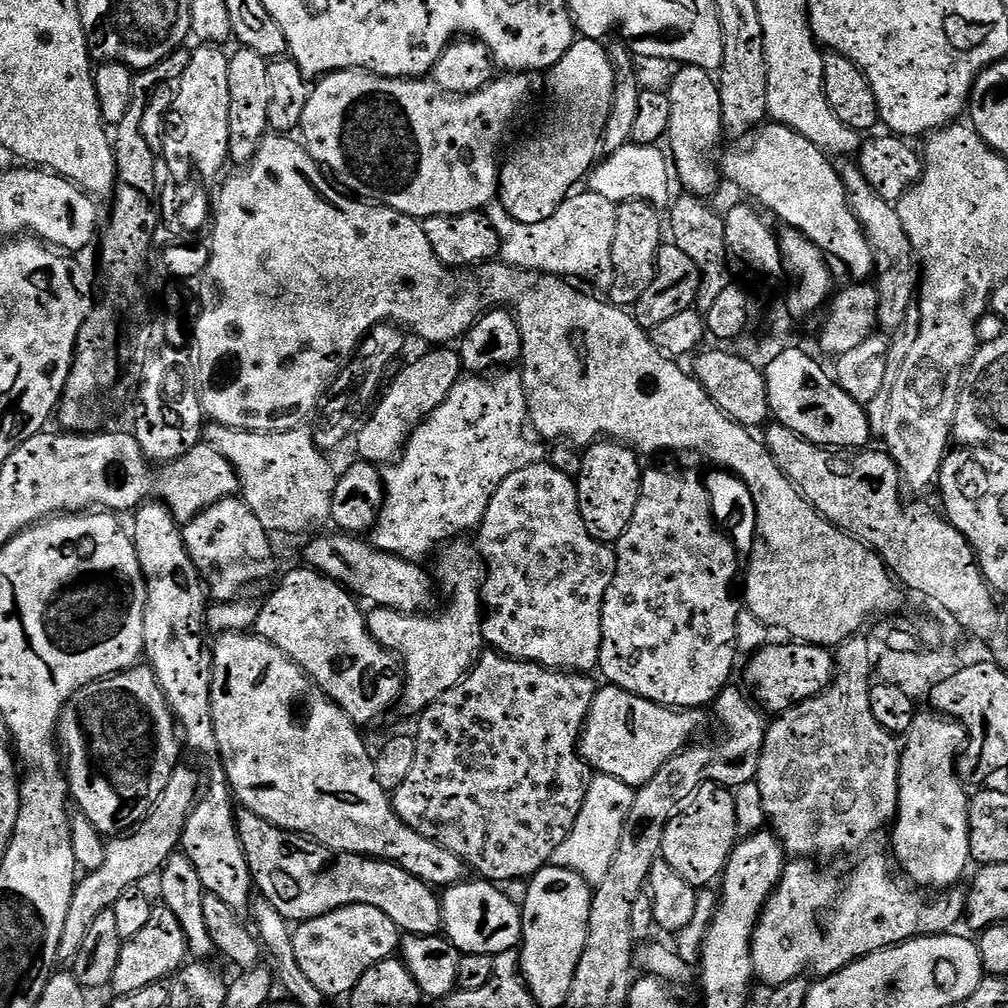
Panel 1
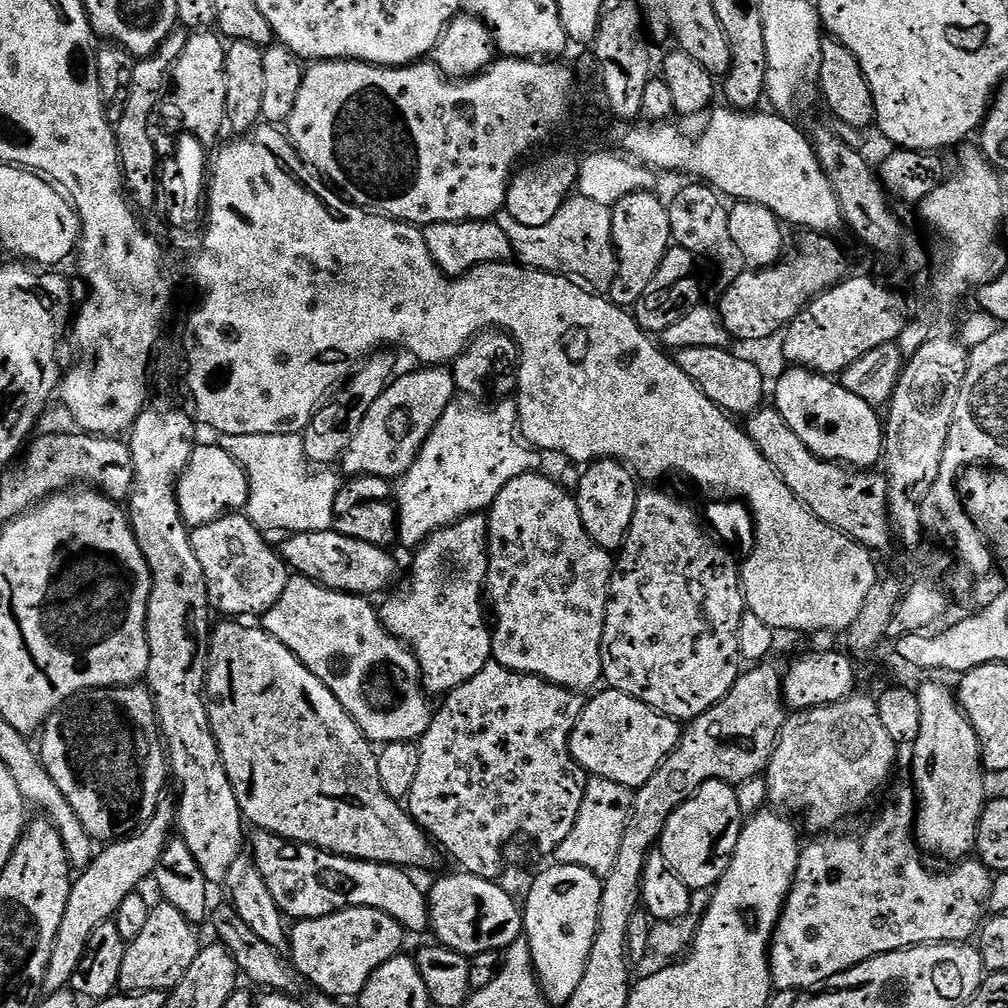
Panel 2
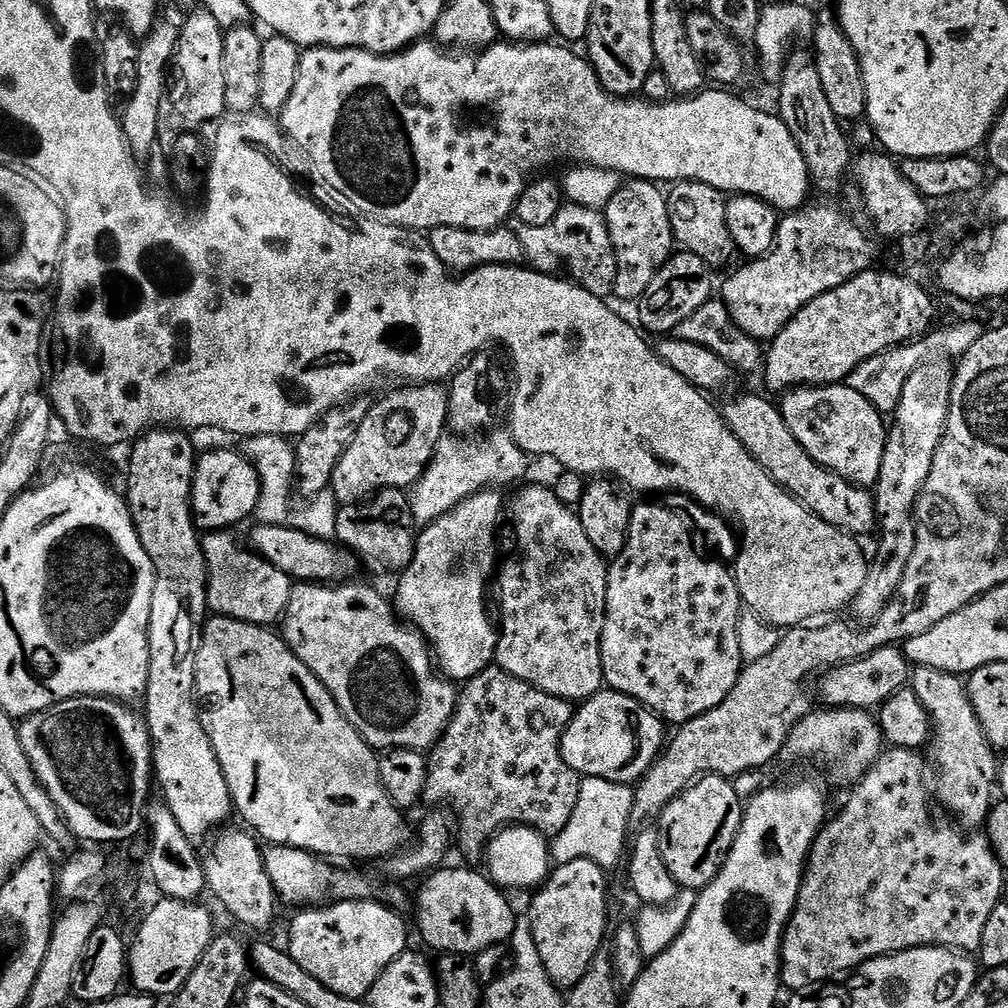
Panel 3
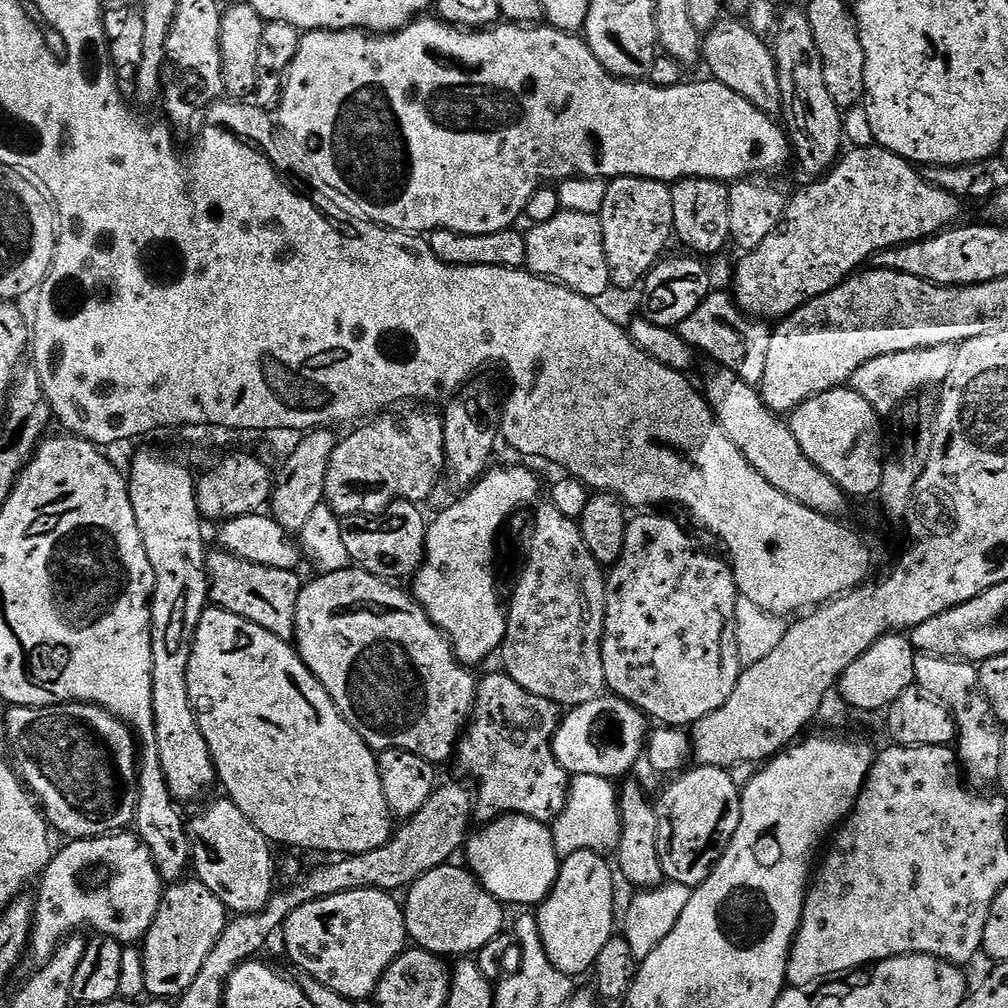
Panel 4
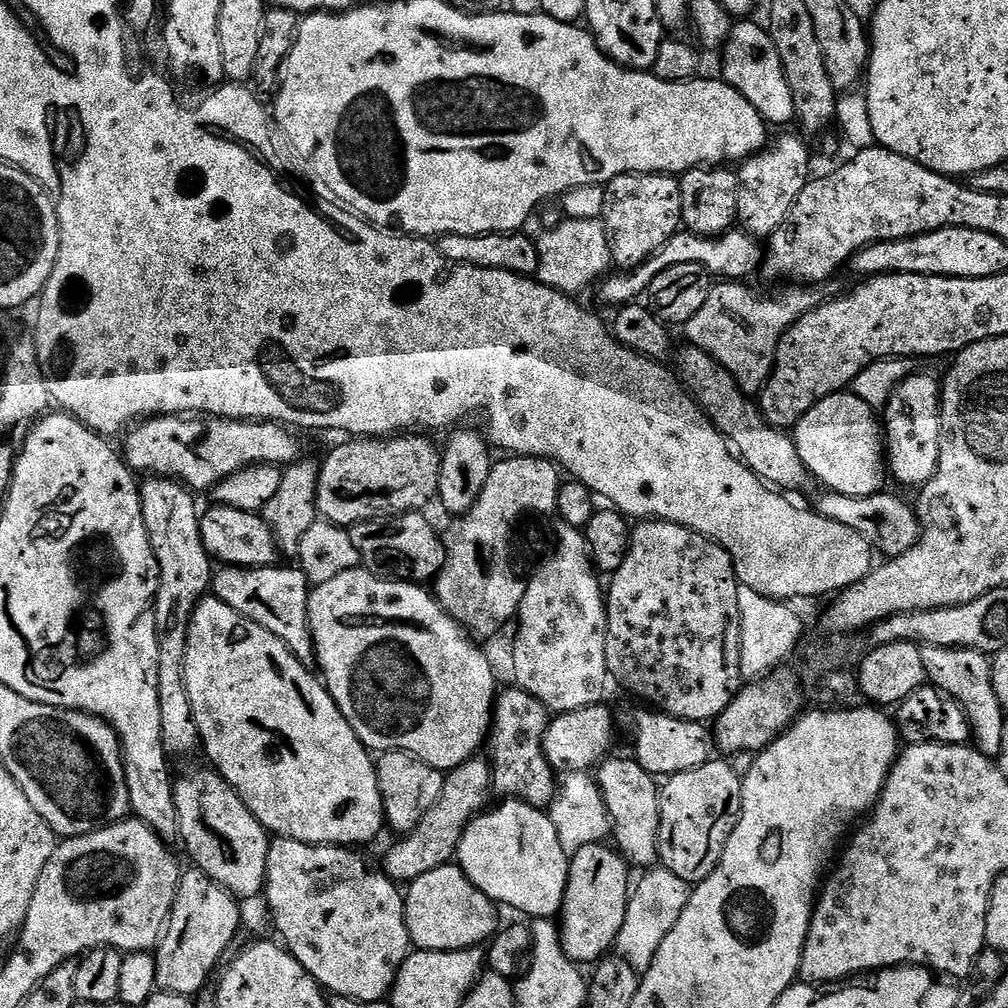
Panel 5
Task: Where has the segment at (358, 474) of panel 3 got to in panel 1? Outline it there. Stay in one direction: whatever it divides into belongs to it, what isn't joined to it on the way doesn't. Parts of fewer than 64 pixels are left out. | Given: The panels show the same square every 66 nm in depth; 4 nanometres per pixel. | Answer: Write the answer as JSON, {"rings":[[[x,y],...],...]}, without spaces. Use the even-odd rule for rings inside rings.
{"rings":[[[432,346],[427,350],[429,352],[422,353],[417,360],[410,361],[393,378],[392,385],[390,380],[375,401],[370,415],[361,423],[354,436],[355,455],[359,459],[377,466],[387,466],[399,460],[416,427],[432,416],[434,410],[446,402],[446,394],[450,394],[450,390],[454,390],[454,386],[460,383],[462,369],[459,351],[452,346]]]}

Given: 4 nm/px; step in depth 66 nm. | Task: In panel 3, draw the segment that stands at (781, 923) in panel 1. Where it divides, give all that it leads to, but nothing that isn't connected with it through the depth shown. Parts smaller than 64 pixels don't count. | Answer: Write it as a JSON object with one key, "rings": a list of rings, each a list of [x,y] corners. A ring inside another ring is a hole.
{"rings":[[[893,748],[881,751],[880,757],[870,766],[870,770],[857,780],[848,796],[848,805],[821,828],[808,854],[808,862],[804,870],[804,881],[796,899],[796,909],[784,929],[784,941],[780,947],[780,979],[788,990],[807,990],[813,986],[823,985],[841,974],[851,973],[868,960],[879,956],[888,956],[891,952],[905,952],[911,948],[955,948],[965,954],[972,954],[979,949],[982,942],[982,930],[986,930],[986,922],[990,914],[1002,903],[1000,896],[1004,892],[1004,876],[1006,870],[998,862],[994,850],[990,846],[987,835],[980,830],[965,831],[951,819],[939,820],[932,813],[934,808],[934,792],[930,787],[930,764],[920,757],[915,748]]]}

